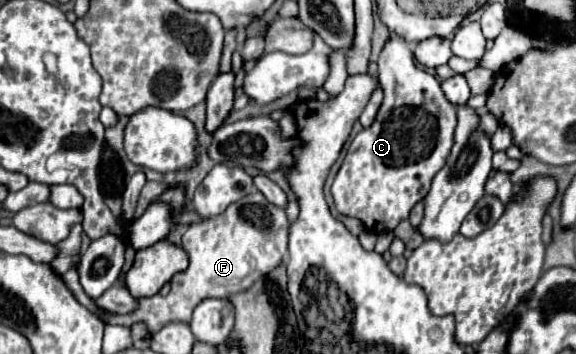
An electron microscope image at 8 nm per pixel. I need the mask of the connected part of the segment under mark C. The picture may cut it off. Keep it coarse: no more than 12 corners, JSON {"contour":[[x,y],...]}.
{"contour":[[391,33],[385,99],[331,185],[395,229],[449,159],[457,107]]}

